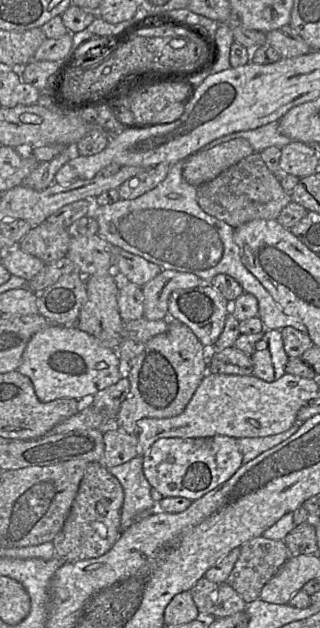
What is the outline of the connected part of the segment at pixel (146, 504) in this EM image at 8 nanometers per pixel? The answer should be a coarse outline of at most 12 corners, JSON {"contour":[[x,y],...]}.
{"contour":[[143,457],[108,469],[123,491],[121,532],[158,508]]}

